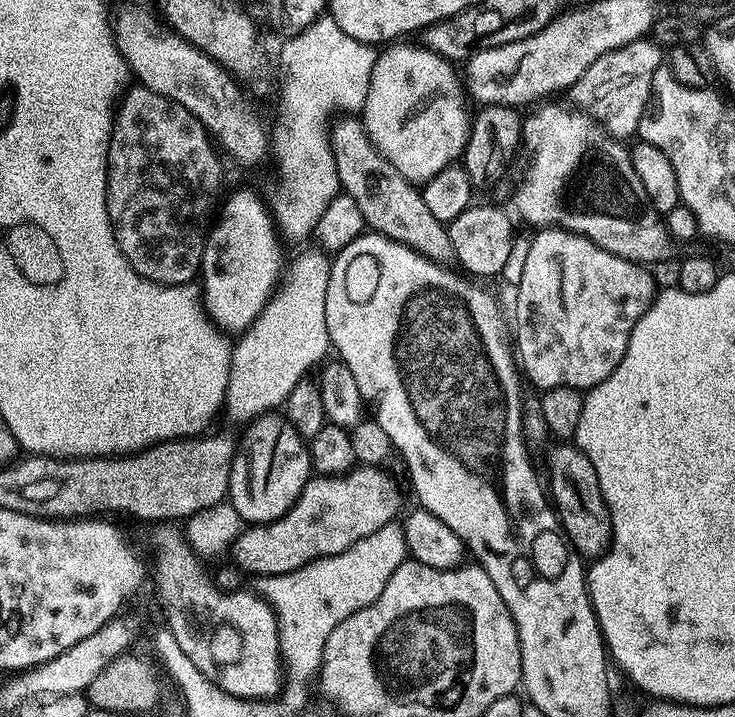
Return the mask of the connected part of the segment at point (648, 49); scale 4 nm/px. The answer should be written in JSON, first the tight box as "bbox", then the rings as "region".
{"bbox":[570,39,662,138],"region":[[[651,39],[635,40],[610,54],[602,54],[574,82],[570,97],[583,115],[591,117],[607,135],[613,138],[637,135],[640,119],[649,107],[654,70],[662,67],[662,49]]]}

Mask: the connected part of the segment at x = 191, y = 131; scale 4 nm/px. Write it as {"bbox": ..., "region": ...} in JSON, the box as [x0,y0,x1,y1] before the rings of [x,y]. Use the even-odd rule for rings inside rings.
{"bbox":[108,87,220,284],"region":[[[135,87],[123,93],[112,121],[108,151],[108,217],[122,254],[139,276],[155,284],[191,284],[200,271],[204,241],[208,239],[210,221],[218,208],[220,160],[212,153],[214,144],[208,131],[190,110],[162,94],[154,94],[154,90]]]}

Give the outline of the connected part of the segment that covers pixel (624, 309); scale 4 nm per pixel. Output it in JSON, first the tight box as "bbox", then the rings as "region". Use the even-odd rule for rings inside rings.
{"bbox":[514,226,658,390],"region":[[[553,226],[541,228],[535,234],[537,236],[533,238],[532,245],[529,246],[528,253],[524,256],[524,265],[520,268],[520,285],[516,288],[516,344],[514,340],[514,352],[518,357],[519,367],[524,376],[528,375],[529,382],[536,387],[536,390],[553,388],[554,386],[570,386],[581,390],[593,388],[598,386],[598,382],[610,378],[610,374],[618,366],[618,362],[622,362],[622,358],[626,354],[626,346],[630,342],[630,334],[636,323],[642,318],[642,314],[646,314],[646,310],[656,299],[658,287],[656,288],[651,274],[648,273],[651,271],[645,265],[636,264],[633,260],[610,254],[606,250],[602,250],[592,240],[588,240],[585,236],[579,236],[577,232]]]}

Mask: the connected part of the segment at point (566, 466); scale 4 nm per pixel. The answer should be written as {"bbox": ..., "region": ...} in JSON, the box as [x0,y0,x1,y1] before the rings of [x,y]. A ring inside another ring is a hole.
{"bbox":[548,442,612,558],"region":[[[560,442],[557,448],[548,456],[548,476],[552,479],[550,484],[550,500],[554,505],[554,511],[560,521],[568,541],[572,543],[572,549],[580,553],[584,558],[599,558],[612,546],[612,519],[608,504],[603,500],[603,492],[599,488],[598,474],[595,473],[594,463],[586,456],[582,449],[575,443]]]}

